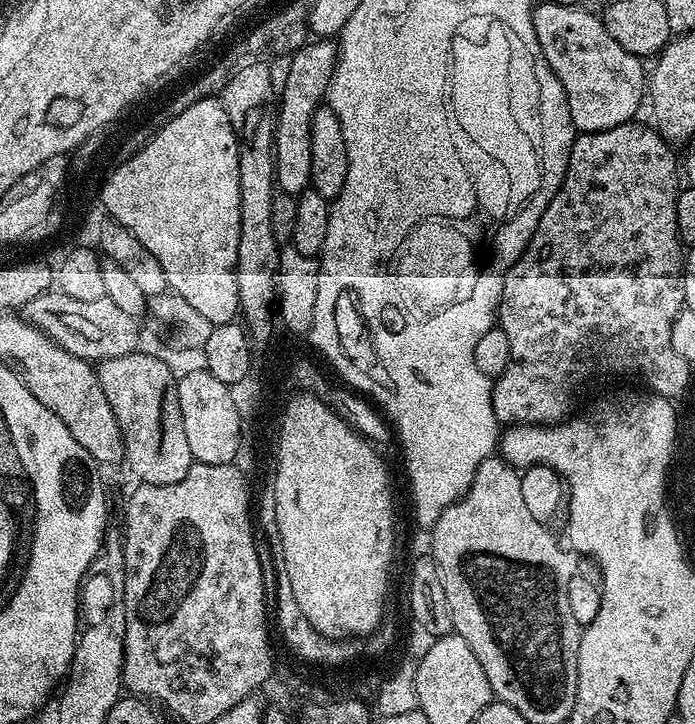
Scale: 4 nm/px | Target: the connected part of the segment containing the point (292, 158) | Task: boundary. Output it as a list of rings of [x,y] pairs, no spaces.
[[[316,38],[301,45],[287,61],[288,73],[284,76],[284,88],[278,92],[276,113],[276,183],[284,190],[304,190],[309,187],[310,174],[310,122],[316,109],[328,95],[328,87],[336,69],[338,48],[331,39]]]

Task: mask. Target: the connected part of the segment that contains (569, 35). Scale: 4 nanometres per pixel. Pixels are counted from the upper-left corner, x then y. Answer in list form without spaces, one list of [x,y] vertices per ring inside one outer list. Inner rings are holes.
[[[559,2],[552,4],[537,3],[532,9],[534,34],[538,34],[538,46],[542,46],[542,54],[546,62],[554,70],[561,83],[562,90],[568,95],[570,118],[574,122],[577,133],[601,132],[614,126],[631,124],[637,119],[636,111],[640,103],[646,100],[646,68],[644,70],[641,57],[630,54],[630,50],[622,50],[614,38],[610,38],[610,30],[606,30],[603,19],[595,11],[574,6],[562,6]]]

